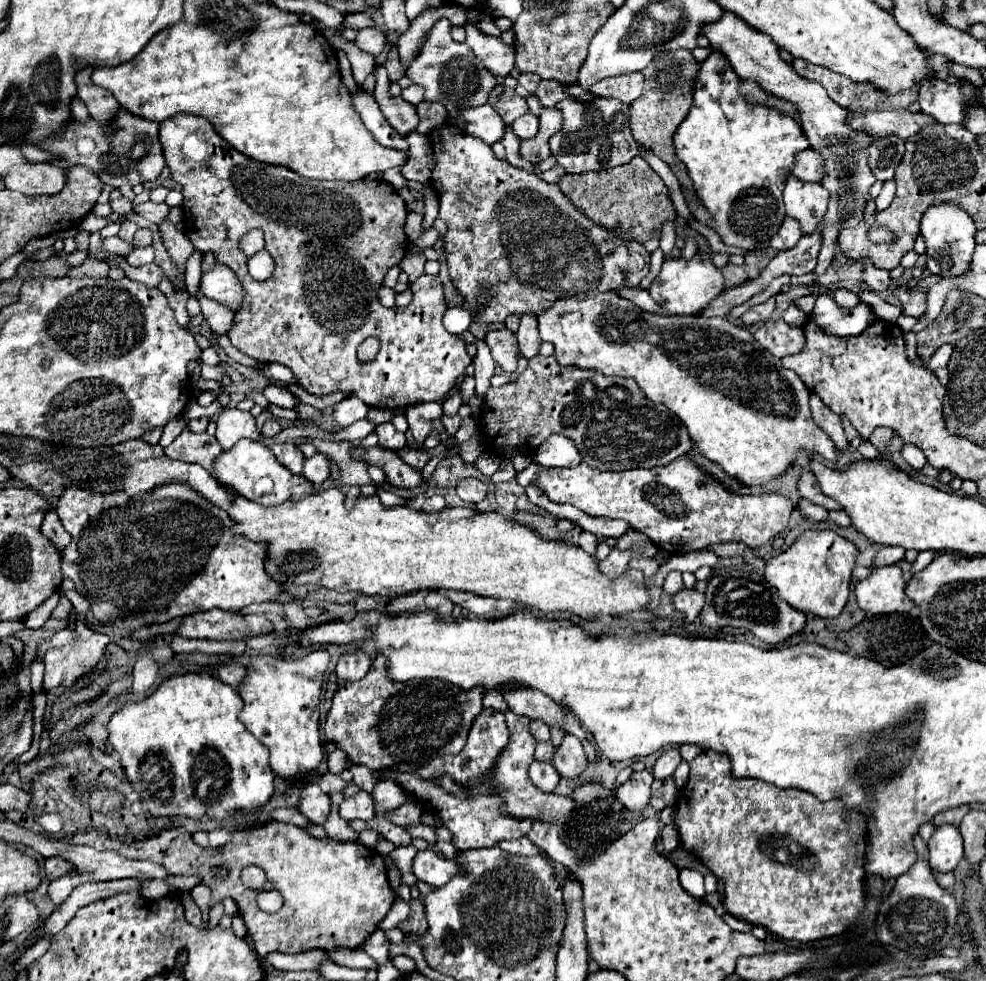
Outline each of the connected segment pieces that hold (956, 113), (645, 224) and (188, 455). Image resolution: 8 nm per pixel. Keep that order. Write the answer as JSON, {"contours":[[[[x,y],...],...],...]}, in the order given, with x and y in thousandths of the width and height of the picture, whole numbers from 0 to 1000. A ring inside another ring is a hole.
{"contours":[[[[956,82],[936,86],[932,92],[934,114],[942,116],[954,126],[977,126],[977,110],[981,110],[983,98],[977,98],[975,88],[975,84],[962,86]]],[[[644,159],[640,165],[618,171],[612,175],[595,175],[595,177],[571,177],[567,183],[569,196],[587,212],[597,224],[616,234],[632,234],[646,247],[656,247],[662,239],[670,241],[670,232],[674,226],[685,226],[687,216],[683,216],[683,206],[678,202],[678,194],[668,177],[650,161]]],[[[186,426],[186,440],[177,446],[175,453],[167,457],[167,463],[177,469],[198,471],[208,475],[216,483],[216,473],[220,465],[226,461],[218,444],[198,442],[192,438],[192,426]]]]}

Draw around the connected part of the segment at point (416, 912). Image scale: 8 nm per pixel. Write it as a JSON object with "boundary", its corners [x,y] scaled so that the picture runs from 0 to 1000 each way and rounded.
{"boundary":[[[417,917],[417,932],[413,938],[409,938],[403,946],[411,952],[421,952],[427,954],[429,950],[433,950],[433,936],[431,936],[431,926],[427,917]]]}

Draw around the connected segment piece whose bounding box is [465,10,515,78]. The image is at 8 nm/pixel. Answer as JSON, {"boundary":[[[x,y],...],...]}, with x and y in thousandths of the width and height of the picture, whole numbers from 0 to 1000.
{"boundary":[[[476,10],[476,22],[472,24],[474,31],[474,45],[478,47],[478,51],[482,53],[482,57],[486,57],[492,65],[492,69],[500,75],[500,77],[516,77],[520,67],[522,67],[522,51],[520,47],[514,47],[508,43],[508,39],[490,35],[480,18],[484,16],[484,12]]]}

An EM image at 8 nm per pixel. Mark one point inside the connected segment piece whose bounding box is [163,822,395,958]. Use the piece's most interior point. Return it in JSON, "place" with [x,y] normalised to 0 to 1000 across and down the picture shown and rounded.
{"place":[340,911]}

